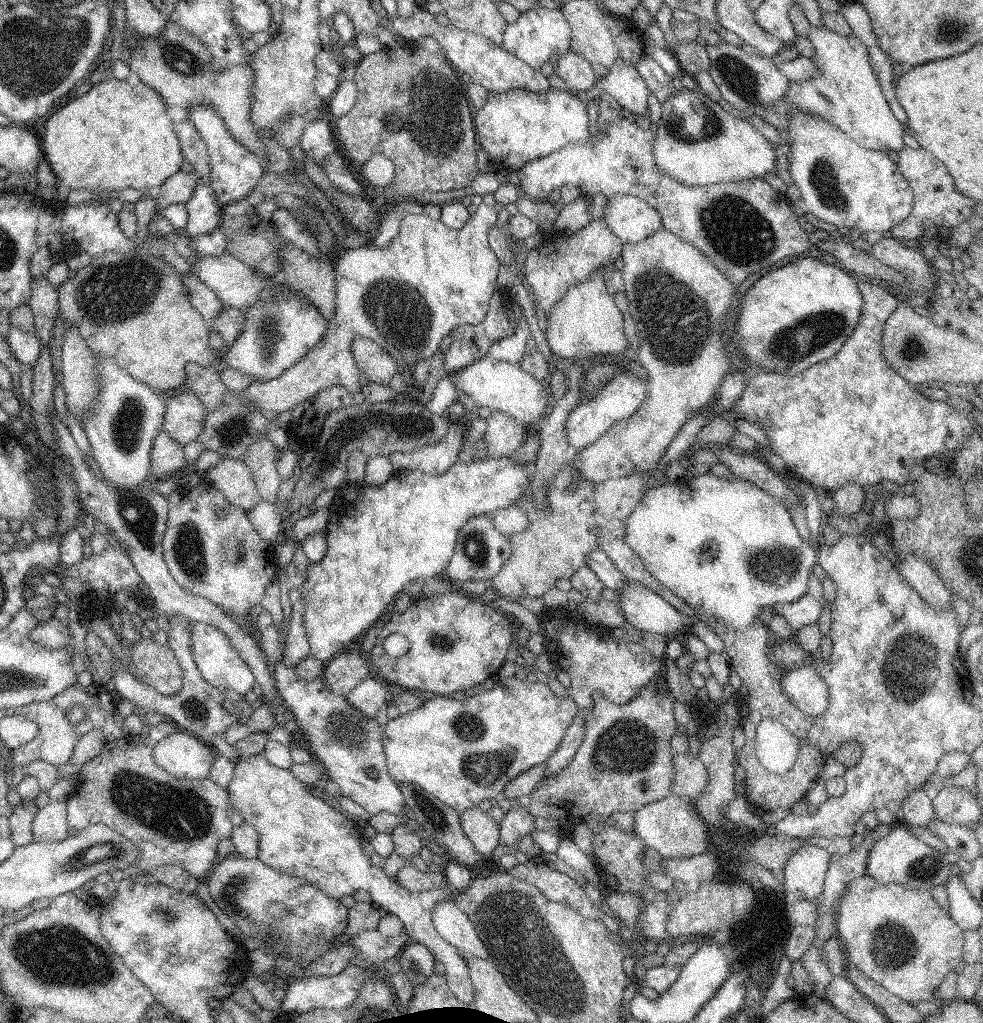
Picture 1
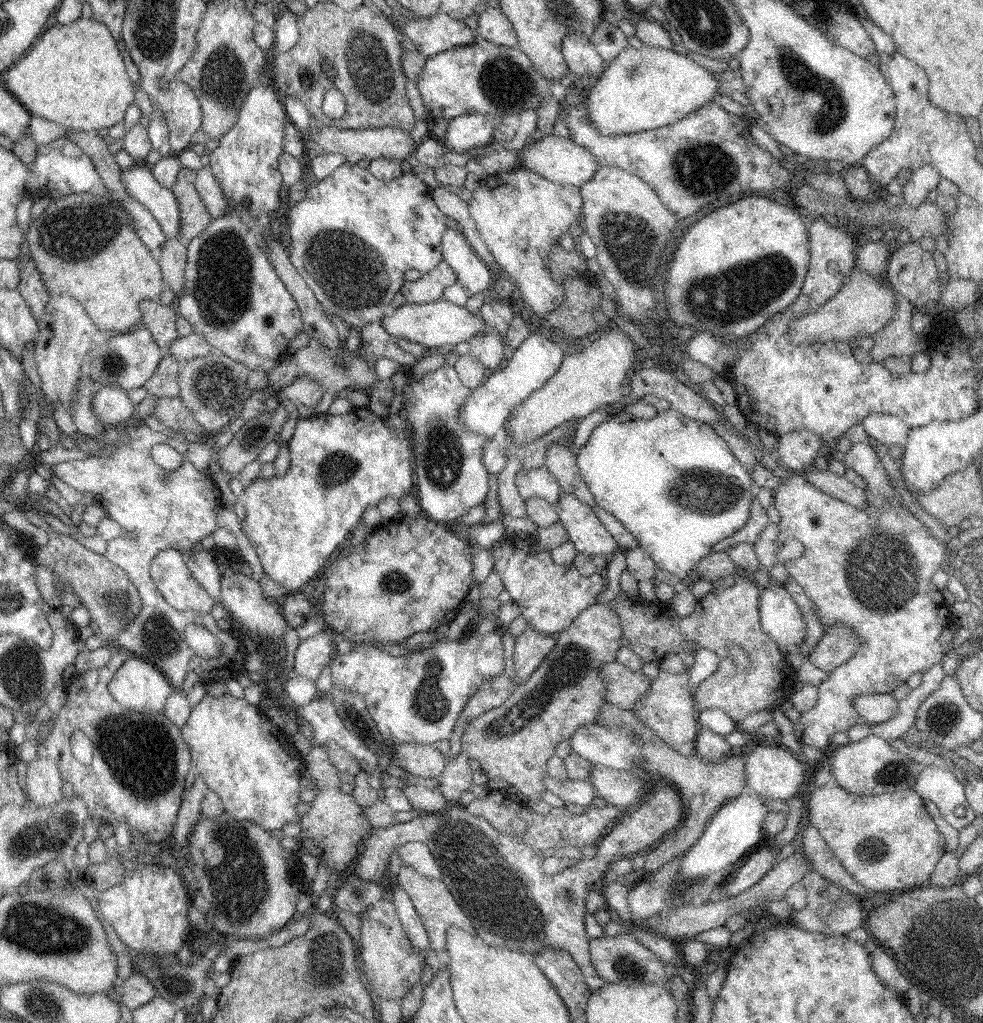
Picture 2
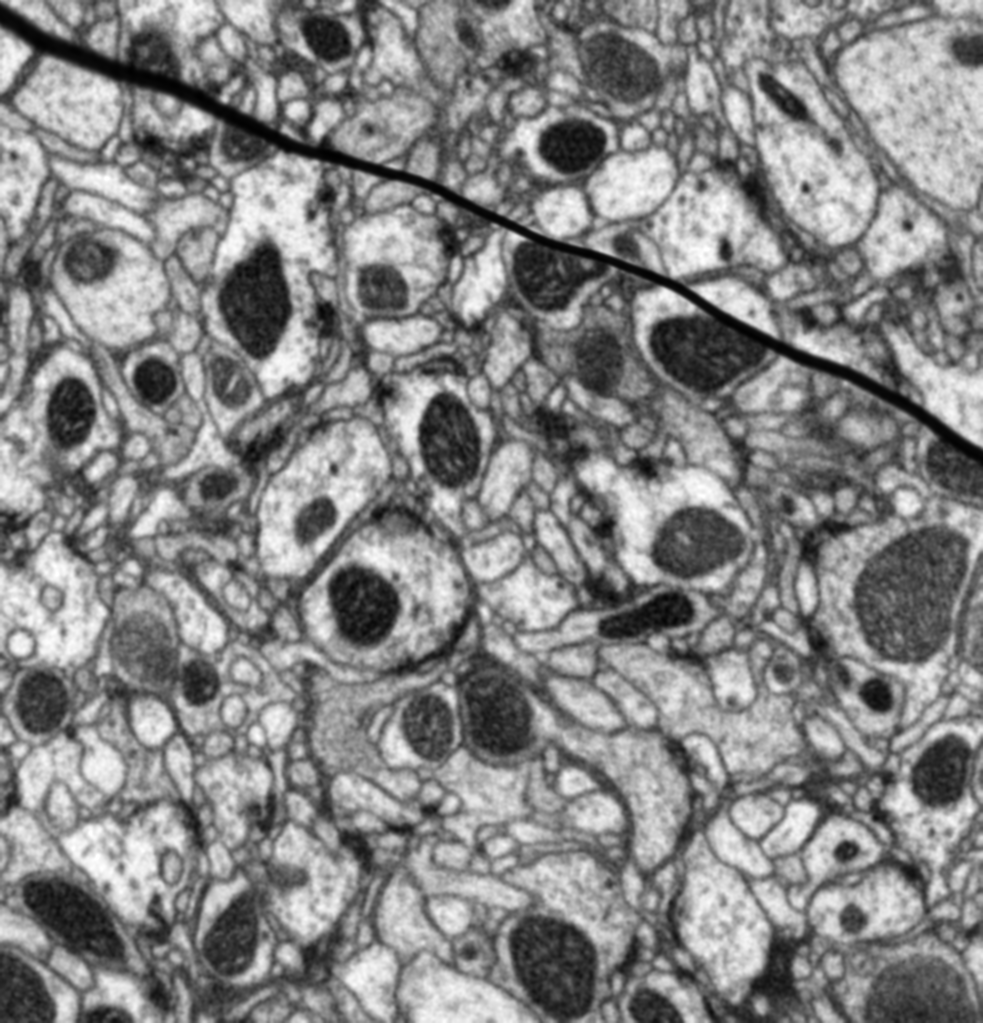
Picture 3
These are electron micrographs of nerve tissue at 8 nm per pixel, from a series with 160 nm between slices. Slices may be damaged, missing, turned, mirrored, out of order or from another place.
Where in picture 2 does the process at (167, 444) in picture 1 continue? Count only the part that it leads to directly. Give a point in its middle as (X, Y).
(114, 406)

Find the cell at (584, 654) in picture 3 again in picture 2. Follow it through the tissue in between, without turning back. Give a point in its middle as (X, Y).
(531, 649)

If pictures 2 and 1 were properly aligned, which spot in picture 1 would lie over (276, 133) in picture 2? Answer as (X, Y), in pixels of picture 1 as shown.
(344, 182)

